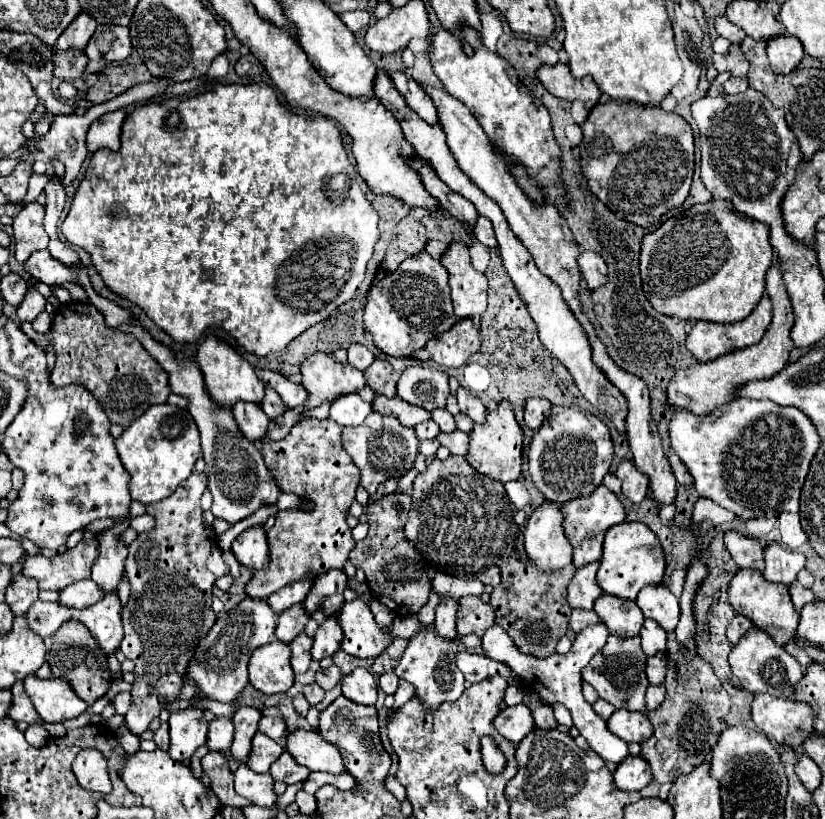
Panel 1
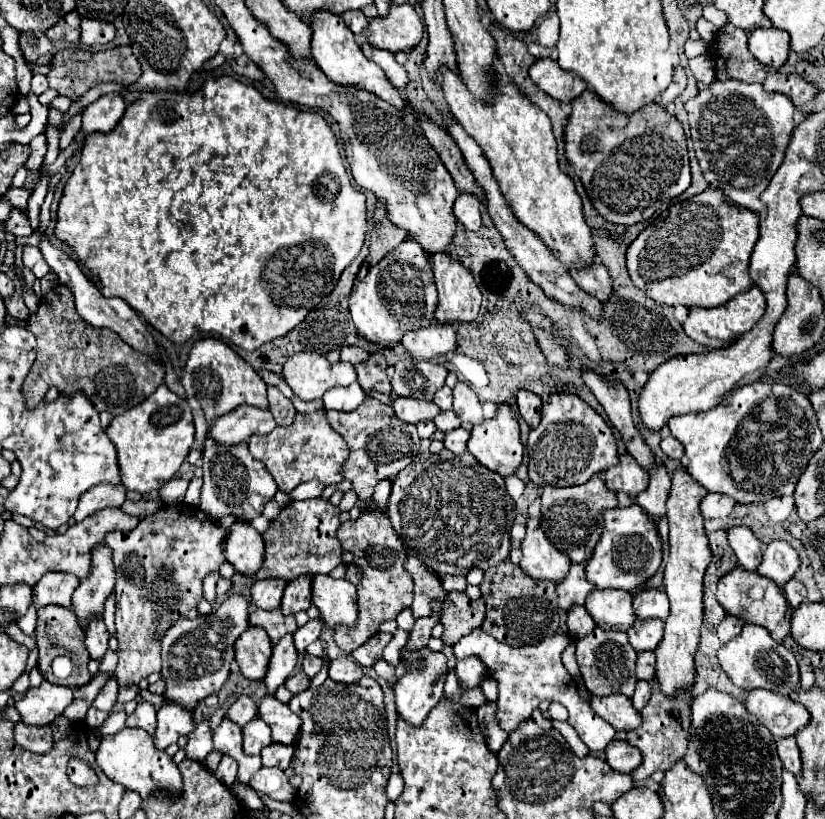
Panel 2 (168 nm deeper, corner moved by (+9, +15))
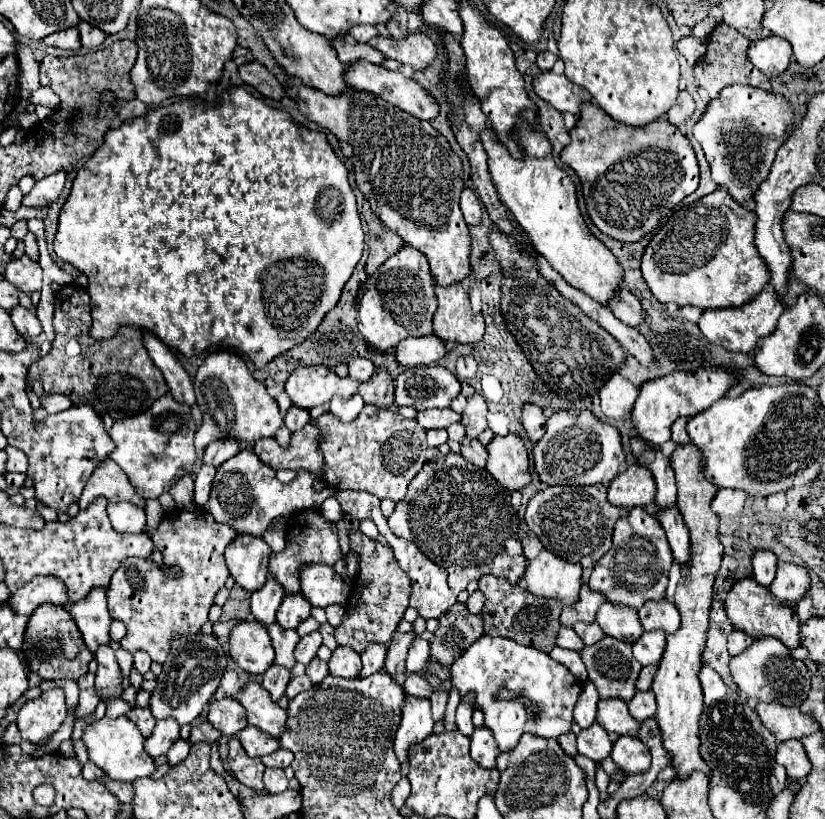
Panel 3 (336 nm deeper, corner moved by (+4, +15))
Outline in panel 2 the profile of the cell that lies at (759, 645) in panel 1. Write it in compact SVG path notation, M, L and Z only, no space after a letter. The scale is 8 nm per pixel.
M744 625L742 633L738 637L734 637L726 645L722 645L722 649L718 651L718 661L720 661L720 667L724 669L724 673L730 677L730 681L736 687L742 687L748 691L762 687L762 689L774 691L778 695L790 695L796 691L796 687L800 683L800 671L798 671L794 653L788 651L782 643L774 641L770 637L770 633L758 625Z

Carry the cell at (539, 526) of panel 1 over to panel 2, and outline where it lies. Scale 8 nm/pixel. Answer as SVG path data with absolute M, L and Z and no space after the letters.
M530 517L526 525L528 533L522 541L522 571L526 571L536 581L558 583L570 571L570 557L560 553L544 535L538 517Z

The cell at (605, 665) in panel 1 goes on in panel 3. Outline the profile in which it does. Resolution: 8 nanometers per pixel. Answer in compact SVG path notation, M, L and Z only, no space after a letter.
M603 637L601 641L585 647L581 651L581 657L583 657L583 663L587 667L589 681L597 687L601 699L619 697L623 701L631 701L631 697L637 691L635 683L637 683L637 677L639 677L639 671L641 671L639 661L631 653L631 643L615 639L615 637Z

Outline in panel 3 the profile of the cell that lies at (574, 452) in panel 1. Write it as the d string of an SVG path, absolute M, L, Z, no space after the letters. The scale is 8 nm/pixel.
M525 403L521 423L527 431L527 437L537 441L533 449L533 461L535 471L545 485L595 485L613 481L625 467L619 431L613 425L597 419L587 409L561 409L553 411L547 419L539 405Z

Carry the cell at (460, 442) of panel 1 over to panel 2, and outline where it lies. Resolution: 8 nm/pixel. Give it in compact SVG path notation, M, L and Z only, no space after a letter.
M456 429L456 431L450 431L446 433L446 439L444 439L444 447L450 449L452 453L456 455L464 455L466 453L466 443L468 443L468 437L470 433L466 429Z

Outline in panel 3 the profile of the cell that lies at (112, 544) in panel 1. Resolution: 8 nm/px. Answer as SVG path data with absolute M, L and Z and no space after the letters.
M107 587L91 589L87 597L75 601L71 605L71 617L75 619L83 641L91 653L95 653L99 645L109 643L111 615L107 609Z

